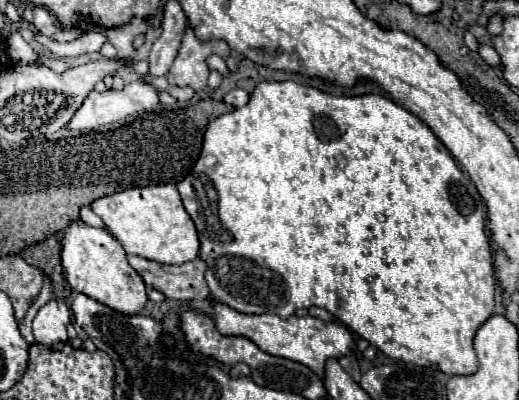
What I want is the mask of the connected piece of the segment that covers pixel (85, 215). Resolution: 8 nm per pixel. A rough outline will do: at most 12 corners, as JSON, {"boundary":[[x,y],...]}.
{"boundary":[[89,207],[80,209],[80,219],[87,225],[109,232],[101,218]]}

